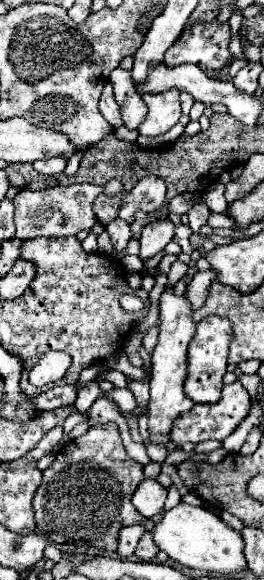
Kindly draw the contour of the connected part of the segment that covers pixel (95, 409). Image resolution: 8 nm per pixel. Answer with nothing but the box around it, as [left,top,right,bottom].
[86,397,132,445]

